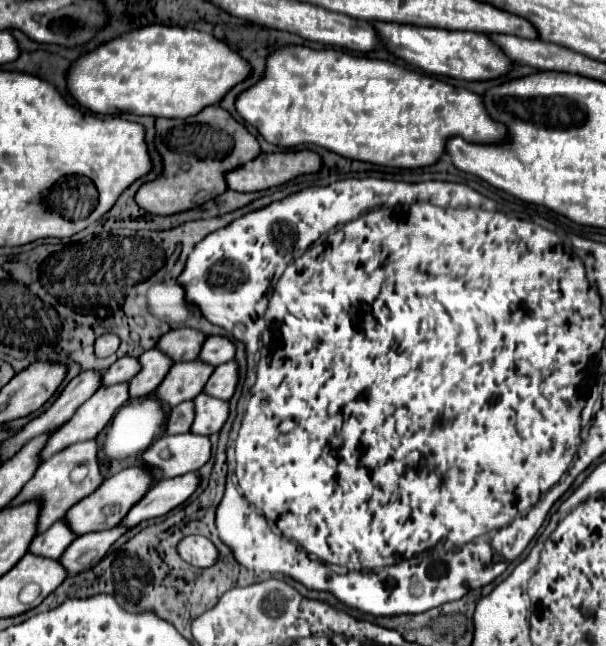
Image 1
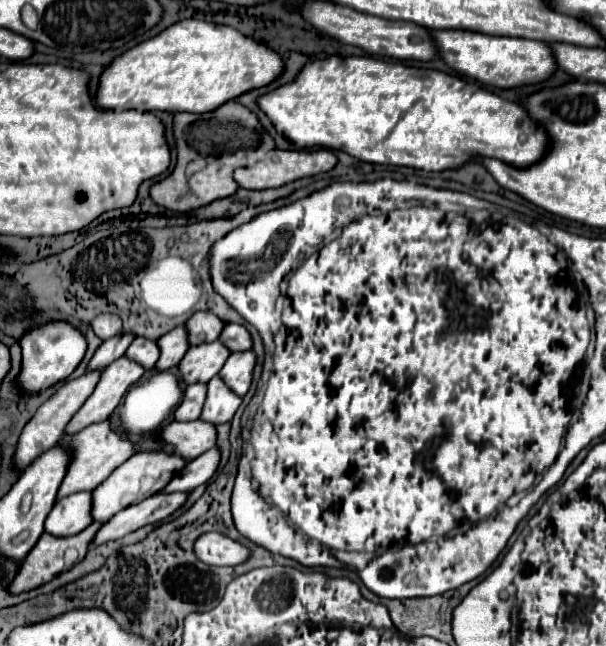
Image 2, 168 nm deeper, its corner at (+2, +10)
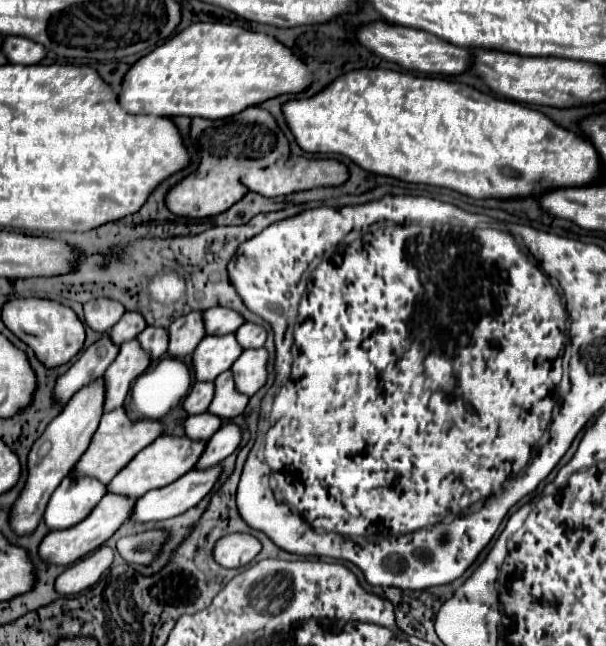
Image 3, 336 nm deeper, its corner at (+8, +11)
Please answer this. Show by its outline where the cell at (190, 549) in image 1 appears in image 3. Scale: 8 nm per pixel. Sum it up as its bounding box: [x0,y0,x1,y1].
[214,533,262,567]

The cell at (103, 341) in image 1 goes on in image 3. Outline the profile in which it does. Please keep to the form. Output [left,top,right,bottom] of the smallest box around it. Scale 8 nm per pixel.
[84,299,124,333]

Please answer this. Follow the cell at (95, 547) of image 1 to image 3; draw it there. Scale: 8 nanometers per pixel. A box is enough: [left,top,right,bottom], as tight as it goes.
[128,465,220,523]

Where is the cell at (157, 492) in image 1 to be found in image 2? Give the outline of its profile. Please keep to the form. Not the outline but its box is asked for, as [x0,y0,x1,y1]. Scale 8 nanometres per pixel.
[162,446,220,492]

